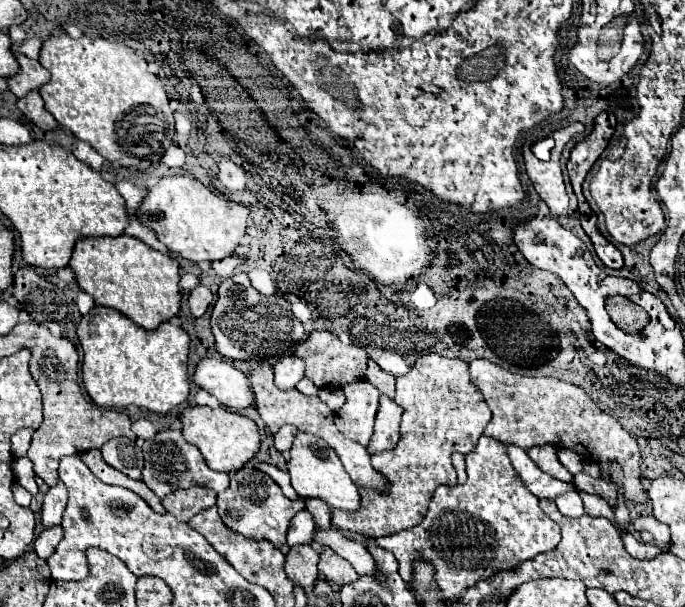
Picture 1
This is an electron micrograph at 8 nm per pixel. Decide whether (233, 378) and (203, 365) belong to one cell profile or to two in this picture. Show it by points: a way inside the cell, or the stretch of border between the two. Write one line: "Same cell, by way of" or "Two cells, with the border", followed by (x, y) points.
Same cell, by way of (218, 373)

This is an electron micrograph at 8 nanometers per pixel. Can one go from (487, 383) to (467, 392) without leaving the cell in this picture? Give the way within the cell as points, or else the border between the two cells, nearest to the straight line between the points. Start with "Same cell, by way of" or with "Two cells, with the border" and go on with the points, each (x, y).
Two cells, with the border (469, 363), (471, 379), (478, 387), (478, 390), (482, 392), (483, 399), (491, 408), (493, 414), (483, 435)

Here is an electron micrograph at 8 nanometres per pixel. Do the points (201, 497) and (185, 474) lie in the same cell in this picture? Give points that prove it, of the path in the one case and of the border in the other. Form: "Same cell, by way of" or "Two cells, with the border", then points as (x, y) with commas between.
Two cells, with the border (161, 499), (169, 496), (176, 490), (193, 488), (194, 486), (205, 486), (215, 490), (217, 493)

